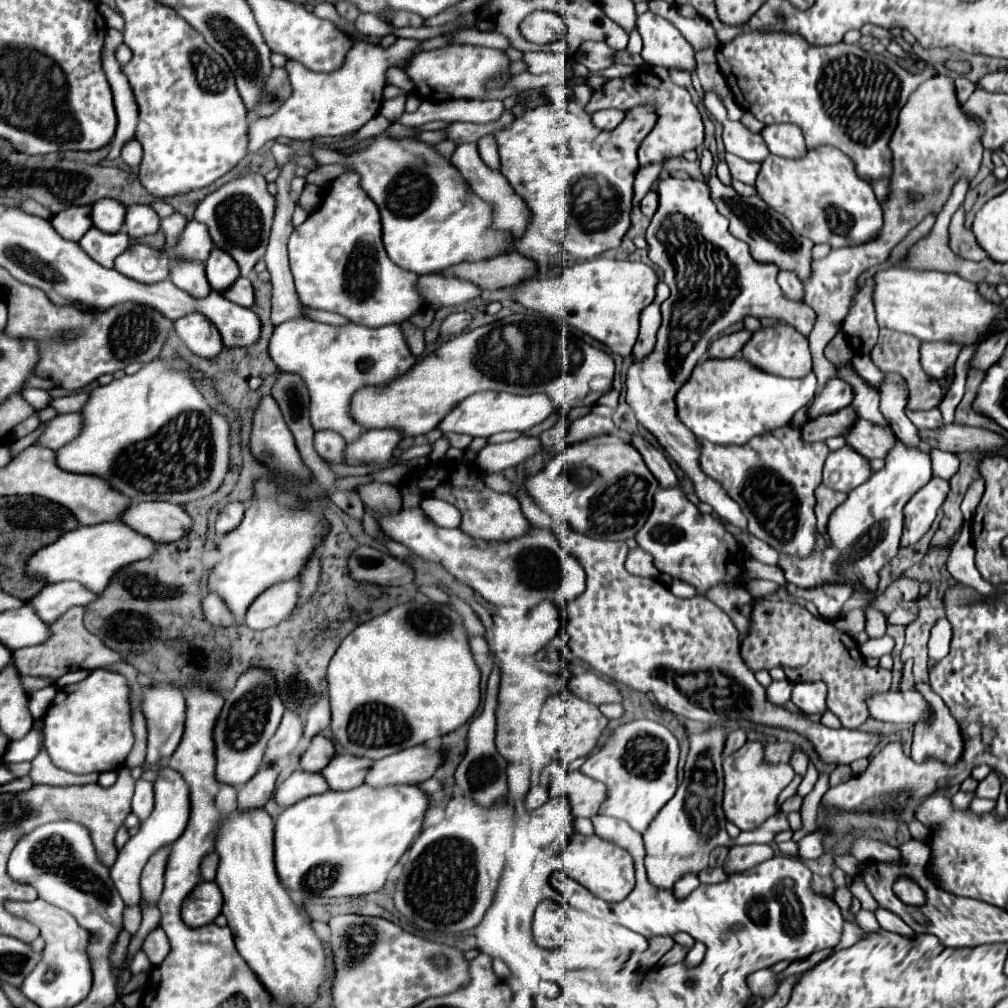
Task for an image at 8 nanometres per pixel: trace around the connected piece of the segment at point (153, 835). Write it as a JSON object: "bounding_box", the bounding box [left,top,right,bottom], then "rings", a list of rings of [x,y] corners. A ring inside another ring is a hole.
{"bounding_box":[110,767,190,907],"rings":[[[162,767],[158,771],[158,779],[154,783],[154,793],[156,793],[156,805],[150,817],[142,823],[138,835],[134,835],[126,847],[118,853],[116,863],[110,869],[110,877],[114,887],[118,889],[118,893],[122,895],[122,901],[126,907],[138,905],[140,903],[140,875],[144,865],[148,863],[148,859],[162,847],[172,845],[186,829],[188,825],[188,815],[190,815],[190,789],[184,783],[182,775],[170,767]]]}

